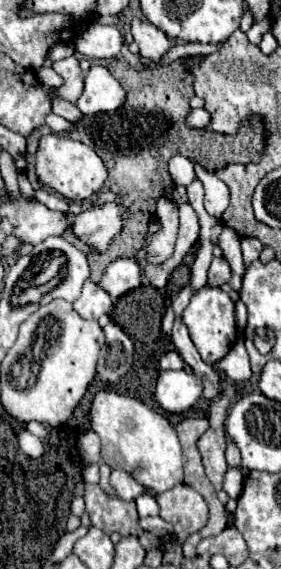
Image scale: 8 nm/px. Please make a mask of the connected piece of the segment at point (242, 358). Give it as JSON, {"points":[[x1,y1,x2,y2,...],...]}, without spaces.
{"points":[[238,339,236,345,232,347,232,351,220,363,216,363,216,367,218,367,218,371,226,373,236,383,246,381,252,375,252,371,250,371,250,363,248,363,248,353,246,353,244,341]]}

